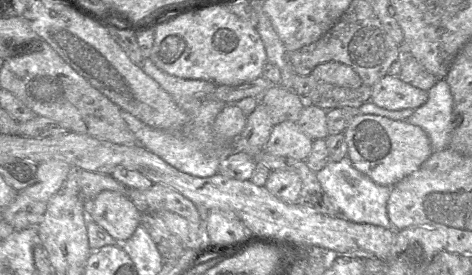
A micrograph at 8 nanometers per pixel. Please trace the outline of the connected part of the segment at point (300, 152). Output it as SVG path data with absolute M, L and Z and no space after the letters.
M294 121L273 126L265 150L274 155L305 161L312 149L311 139Z

